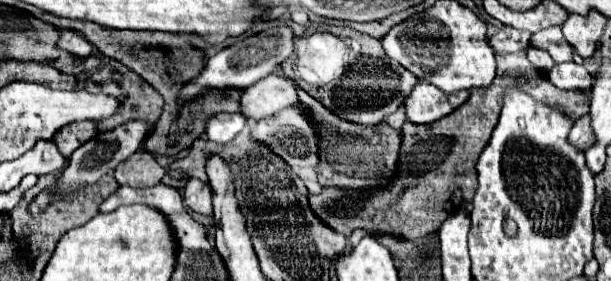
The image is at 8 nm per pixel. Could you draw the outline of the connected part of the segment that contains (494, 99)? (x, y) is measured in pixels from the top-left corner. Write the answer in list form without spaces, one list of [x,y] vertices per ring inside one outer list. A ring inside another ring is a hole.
[[[517,75],[495,77],[491,87],[483,89],[483,93],[471,91],[469,99],[459,109],[455,109],[455,113],[451,113],[451,115],[447,115],[447,117],[443,117],[431,125],[411,125],[409,121],[403,123],[397,175],[395,175],[395,179],[391,179],[389,185],[375,187],[375,189],[351,189],[351,191],[349,189],[337,189],[337,187],[323,187],[323,191],[319,195],[309,193],[311,211],[315,213],[315,217],[319,217],[319,221],[323,221],[323,225],[331,227],[333,231],[337,231],[341,235],[351,235],[355,229],[365,229],[369,235],[377,233],[377,235],[391,235],[397,239],[419,239],[427,233],[437,231],[439,225],[451,213],[455,213],[463,203],[473,201],[475,185],[477,185],[475,161],[479,159],[479,153],[485,149],[485,145],[491,137],[491,129],[495,127],[495,121],[499,119],[503,93],[507,91],[507,85],[511,85],[511,83],[517,83],[519,89],[523,89],[531,97],[547,101],[549,105],[551,105],[551,101],[555,101],[555,105],[563,105],[567,109],[567,113],[571,113],[571,117],[575,117],[575,119],[589,113],[589,99],[583,93],[555,89],[547,77],[541,77],[541,75],[531,75],[529,79],[521,79],[521,75],[519,77]]]

